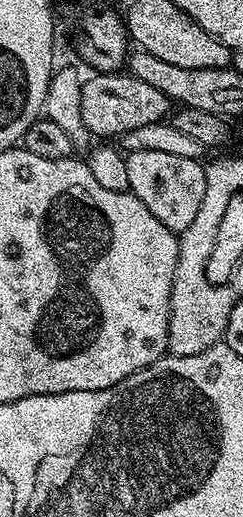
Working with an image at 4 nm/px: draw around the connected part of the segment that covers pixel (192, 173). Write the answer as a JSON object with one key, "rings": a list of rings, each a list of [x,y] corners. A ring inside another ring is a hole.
{"rings":[[[132,151],[125,156],[129,190],[164,225],[175,233],[188,230],[206,192],[206,168],[199,160],[172,157],[172,153],[159,151]]]}

